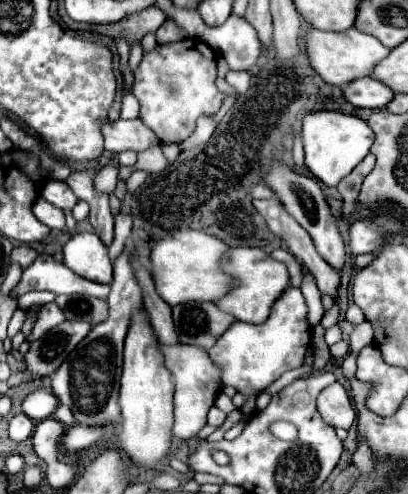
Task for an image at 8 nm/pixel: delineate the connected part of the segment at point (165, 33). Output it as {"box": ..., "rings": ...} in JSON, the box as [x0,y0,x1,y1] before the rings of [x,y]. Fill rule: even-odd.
{"box":[157,19,187,45],"rings":[[[167,19],[163,27],[157,29],[157,43],[163,45],[163,43],[173,43],[173,41],[179,41],[179,39],[185,39],[187,37],[187,31],[181,29],[179,25],[175,25],[175,21]]]}

